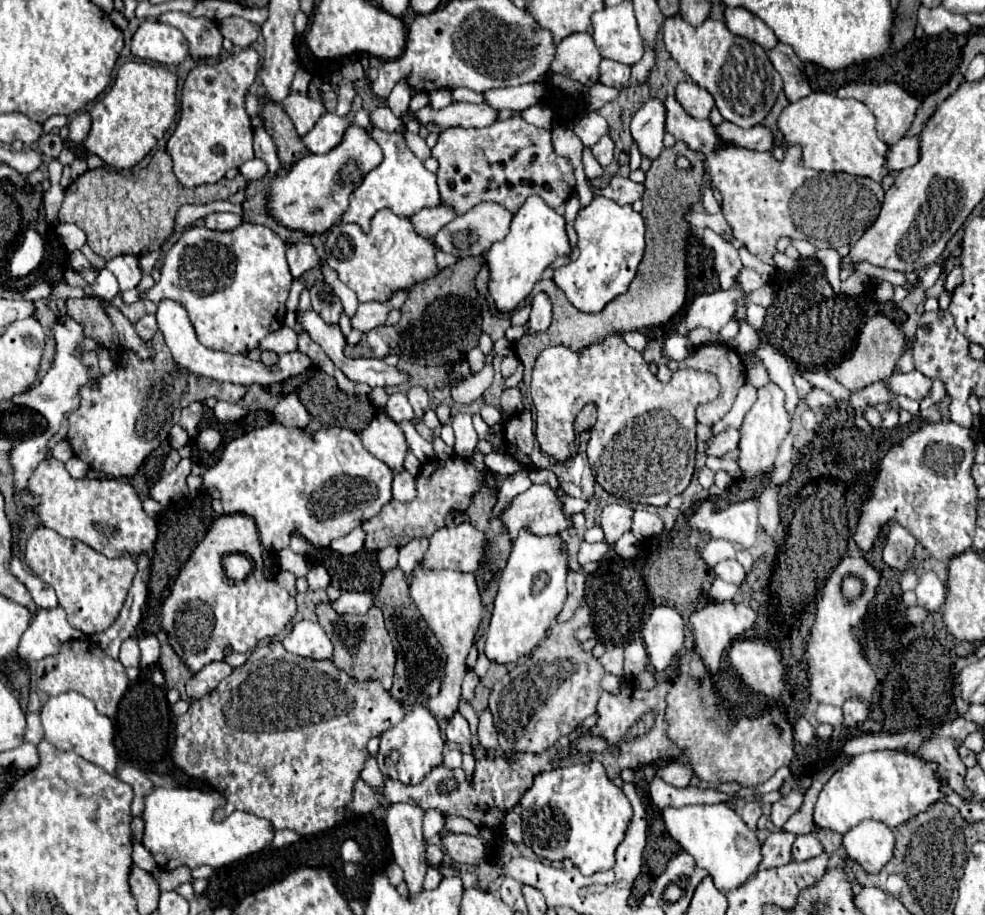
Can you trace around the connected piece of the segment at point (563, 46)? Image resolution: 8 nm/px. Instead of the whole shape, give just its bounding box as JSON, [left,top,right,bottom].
[552,34,602,86]

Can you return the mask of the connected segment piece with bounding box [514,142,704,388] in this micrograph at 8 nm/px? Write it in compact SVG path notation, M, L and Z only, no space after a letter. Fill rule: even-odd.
M676 142L672 148L666 148L656 162L652 162L650 172L646 174L646 192L642 196L644 210L642 218L646 224L646 252L638 266L636 278L632 280L628 292L616 296L602 312L586 314L576 310L564 292L552 280L540 280L534 286L534 292L546 292L552 302L552 324L542 334L522 336L514 342L514 352L518 360L524 364L524 384L530 388L530 376L538 358L538 354L548 346L566 346L572 352L582 352L588 346L600 344L604 338L620 332L642 330L648 326L666 324L684 304L686 300L686 238L690 236L688 224L684 220L684 212L688 212L690 204L700 200L700 186L704 184L704 168L702 154L692 154L684 142ZM676 156L686 156L690 160L690 170L682 170L676 166Z

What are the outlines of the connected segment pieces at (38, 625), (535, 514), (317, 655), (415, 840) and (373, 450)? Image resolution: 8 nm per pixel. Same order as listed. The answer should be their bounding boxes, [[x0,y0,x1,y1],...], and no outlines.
[[18,606,82,662],[504,484,572,540],[282,622,332,660],[386,802,428,894],[358,412,408,472]]

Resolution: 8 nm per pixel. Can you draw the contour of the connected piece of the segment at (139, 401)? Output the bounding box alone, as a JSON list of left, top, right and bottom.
[68,332,248,478]

